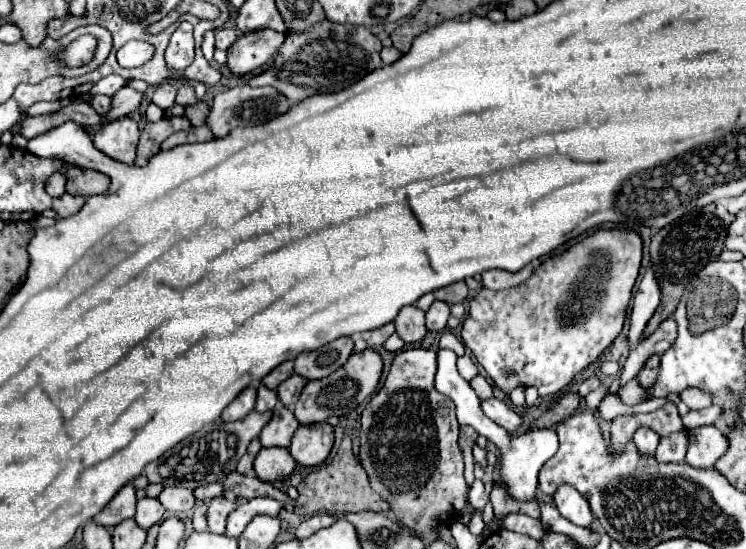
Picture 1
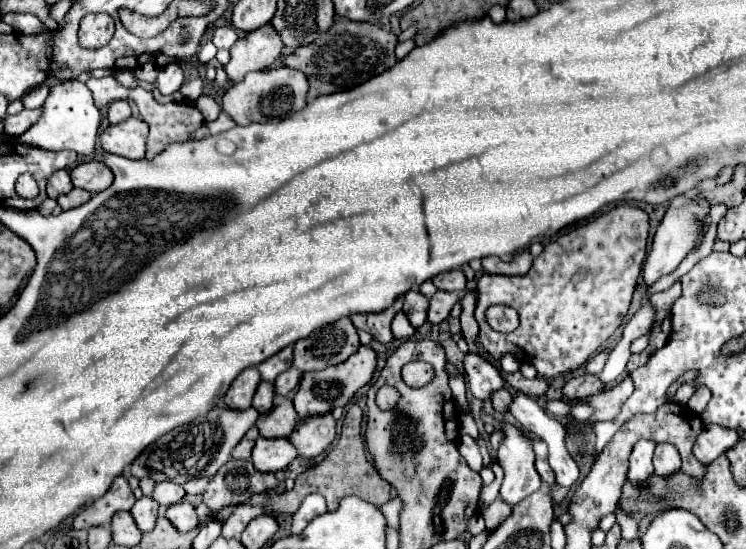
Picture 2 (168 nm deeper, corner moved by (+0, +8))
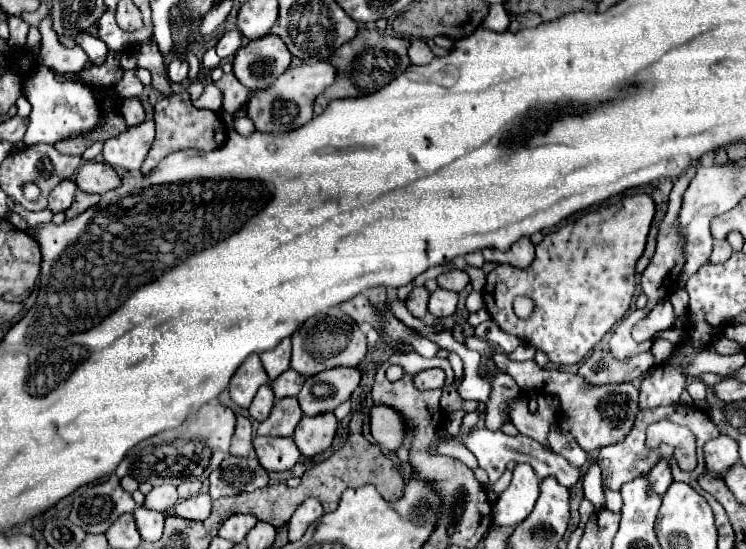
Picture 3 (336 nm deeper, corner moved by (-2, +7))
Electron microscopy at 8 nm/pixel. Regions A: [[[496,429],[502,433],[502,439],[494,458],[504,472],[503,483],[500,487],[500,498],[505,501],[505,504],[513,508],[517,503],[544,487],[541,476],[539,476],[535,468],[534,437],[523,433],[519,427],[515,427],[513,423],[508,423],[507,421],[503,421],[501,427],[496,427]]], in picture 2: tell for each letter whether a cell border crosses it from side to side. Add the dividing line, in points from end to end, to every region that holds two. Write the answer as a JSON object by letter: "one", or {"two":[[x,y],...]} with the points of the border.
{"A":"one"}

